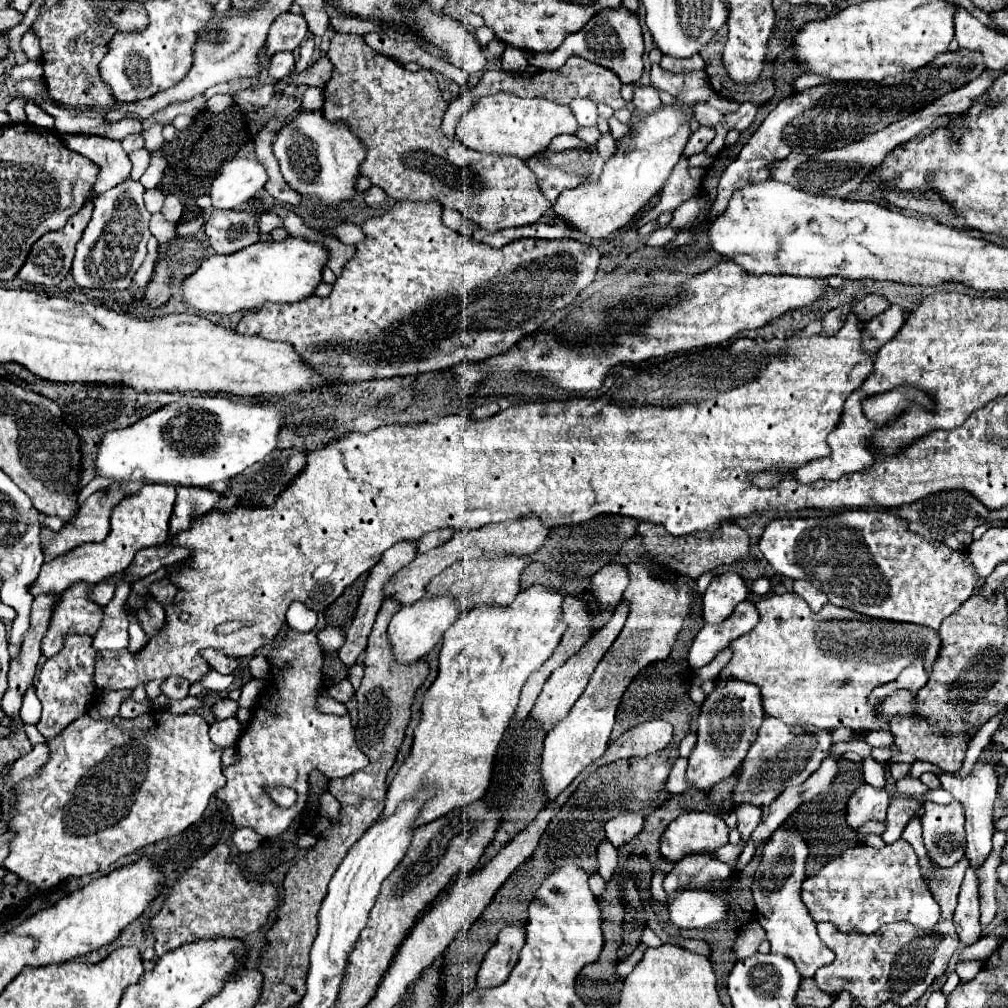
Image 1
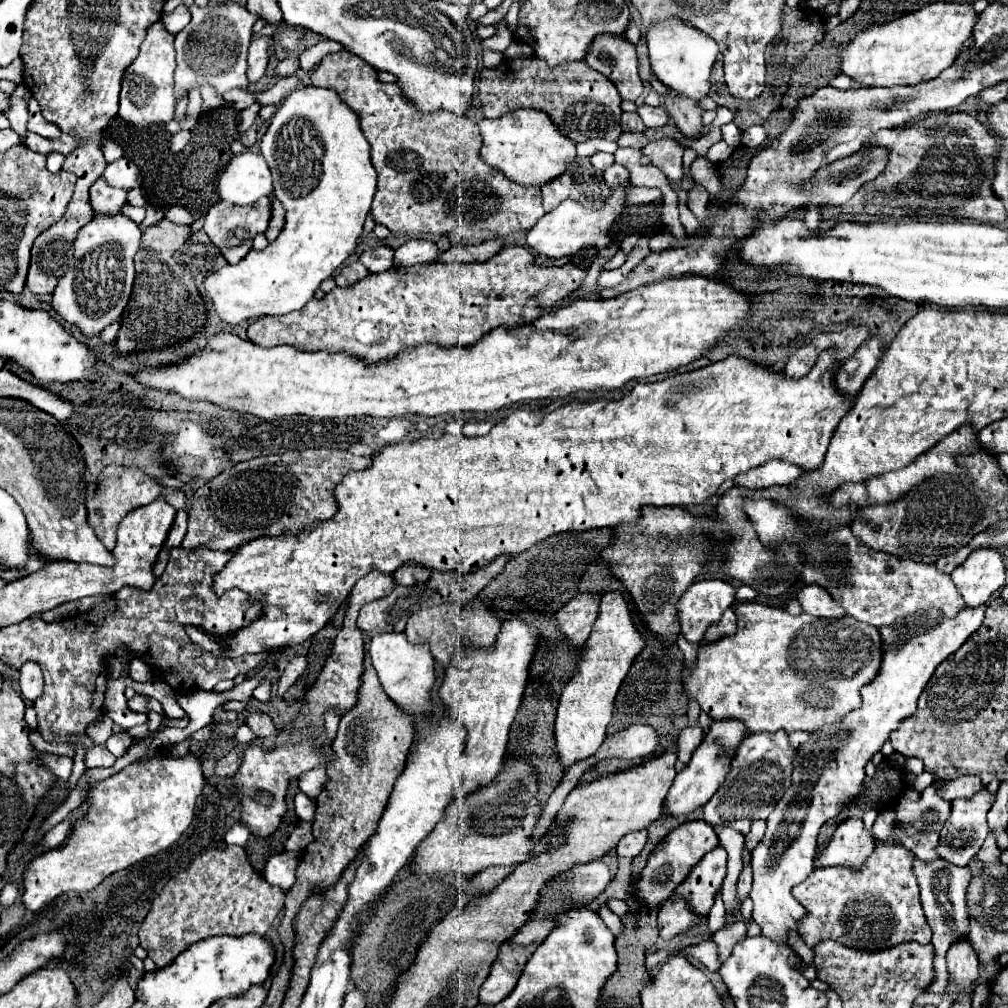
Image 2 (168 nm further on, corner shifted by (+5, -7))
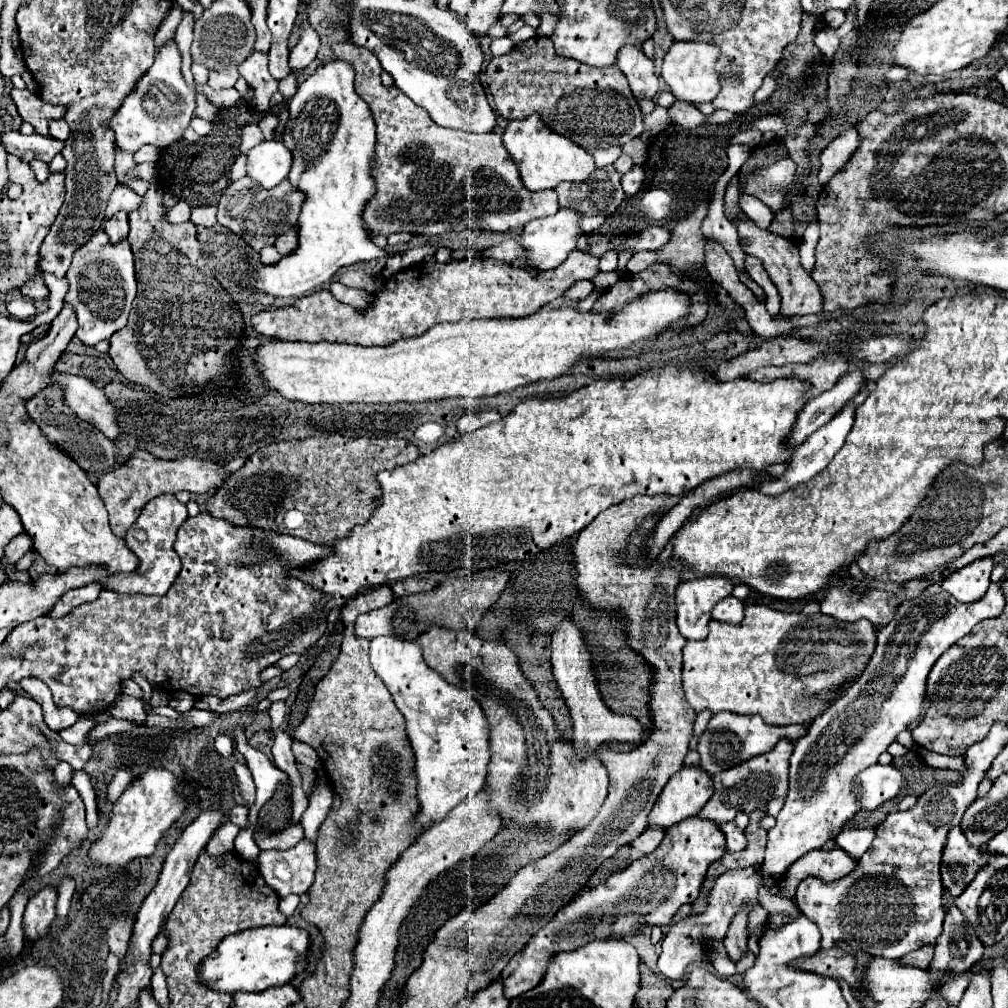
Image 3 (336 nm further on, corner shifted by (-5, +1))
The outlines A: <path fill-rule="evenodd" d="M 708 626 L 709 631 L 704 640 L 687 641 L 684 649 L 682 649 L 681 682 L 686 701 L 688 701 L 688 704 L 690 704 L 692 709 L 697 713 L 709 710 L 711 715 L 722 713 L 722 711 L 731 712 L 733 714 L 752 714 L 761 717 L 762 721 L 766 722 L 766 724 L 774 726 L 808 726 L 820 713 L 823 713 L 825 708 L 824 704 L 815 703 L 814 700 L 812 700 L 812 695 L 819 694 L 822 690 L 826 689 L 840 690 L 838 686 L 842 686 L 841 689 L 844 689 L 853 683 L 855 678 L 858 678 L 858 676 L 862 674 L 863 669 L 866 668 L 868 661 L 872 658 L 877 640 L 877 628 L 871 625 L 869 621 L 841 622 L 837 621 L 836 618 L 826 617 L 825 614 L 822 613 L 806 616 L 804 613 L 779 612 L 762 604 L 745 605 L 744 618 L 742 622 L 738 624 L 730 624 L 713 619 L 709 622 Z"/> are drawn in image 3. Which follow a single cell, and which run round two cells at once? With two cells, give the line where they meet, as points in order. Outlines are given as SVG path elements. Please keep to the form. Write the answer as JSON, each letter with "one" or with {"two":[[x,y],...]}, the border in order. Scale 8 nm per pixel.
{"A":"one"}

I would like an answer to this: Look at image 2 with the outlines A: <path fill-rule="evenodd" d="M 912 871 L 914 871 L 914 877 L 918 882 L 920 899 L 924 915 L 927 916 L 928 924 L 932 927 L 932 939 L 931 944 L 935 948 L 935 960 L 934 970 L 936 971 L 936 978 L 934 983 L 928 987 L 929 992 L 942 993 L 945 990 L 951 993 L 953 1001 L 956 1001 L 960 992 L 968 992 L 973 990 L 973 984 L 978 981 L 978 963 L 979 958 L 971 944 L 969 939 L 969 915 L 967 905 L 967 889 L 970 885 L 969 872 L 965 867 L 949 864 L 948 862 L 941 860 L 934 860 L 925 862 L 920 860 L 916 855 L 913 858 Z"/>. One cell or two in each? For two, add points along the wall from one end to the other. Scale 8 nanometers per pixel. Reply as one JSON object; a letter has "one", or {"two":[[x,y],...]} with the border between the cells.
{"A":{"two":[[966,935],[961,934],[948,947],[946,953],[946,989]]}}

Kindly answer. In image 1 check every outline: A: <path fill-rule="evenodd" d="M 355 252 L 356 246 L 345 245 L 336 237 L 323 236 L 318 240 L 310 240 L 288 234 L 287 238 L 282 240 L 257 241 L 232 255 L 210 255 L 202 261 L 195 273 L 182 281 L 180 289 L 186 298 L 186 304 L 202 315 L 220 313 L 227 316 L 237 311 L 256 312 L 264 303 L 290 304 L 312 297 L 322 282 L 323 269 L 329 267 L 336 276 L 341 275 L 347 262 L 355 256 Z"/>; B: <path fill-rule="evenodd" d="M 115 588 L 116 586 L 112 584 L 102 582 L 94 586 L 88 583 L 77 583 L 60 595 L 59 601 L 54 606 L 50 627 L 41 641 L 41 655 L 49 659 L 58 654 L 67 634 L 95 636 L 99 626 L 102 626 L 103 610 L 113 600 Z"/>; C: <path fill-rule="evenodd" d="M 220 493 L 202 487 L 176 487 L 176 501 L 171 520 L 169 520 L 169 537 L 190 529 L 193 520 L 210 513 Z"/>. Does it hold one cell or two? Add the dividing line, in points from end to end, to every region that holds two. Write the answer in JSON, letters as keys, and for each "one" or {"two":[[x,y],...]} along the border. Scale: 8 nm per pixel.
{"A":{"two":[[321,239],[327,247],[328,259],[326,266]]},"B":{"two":[[92,586],[87,595],[103,608]]},"C":"one"}

